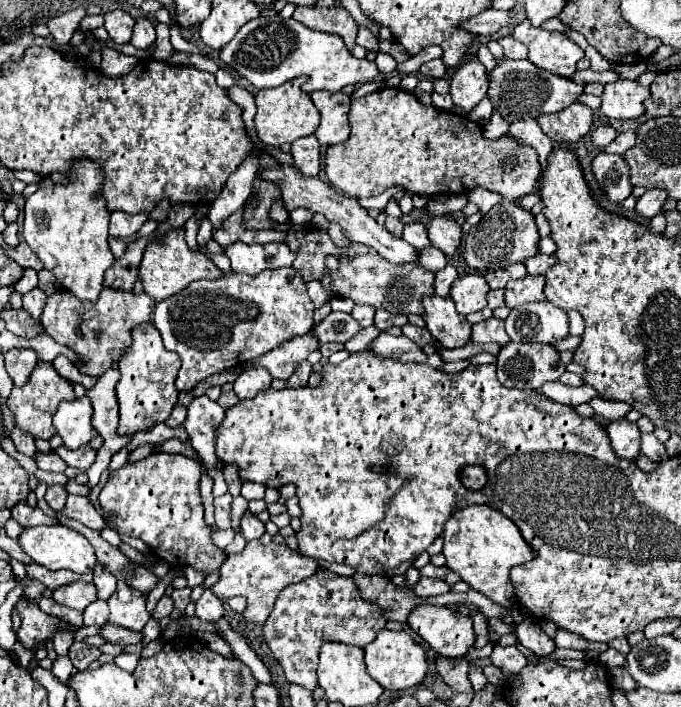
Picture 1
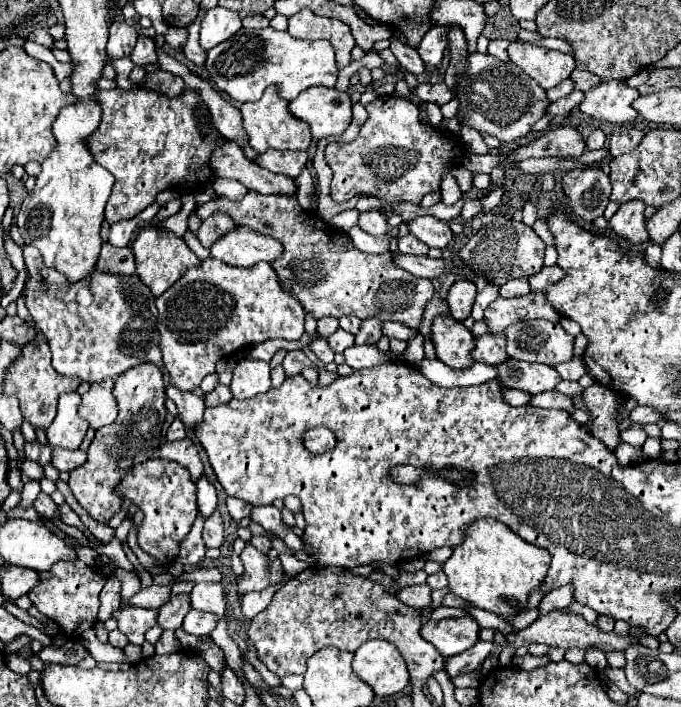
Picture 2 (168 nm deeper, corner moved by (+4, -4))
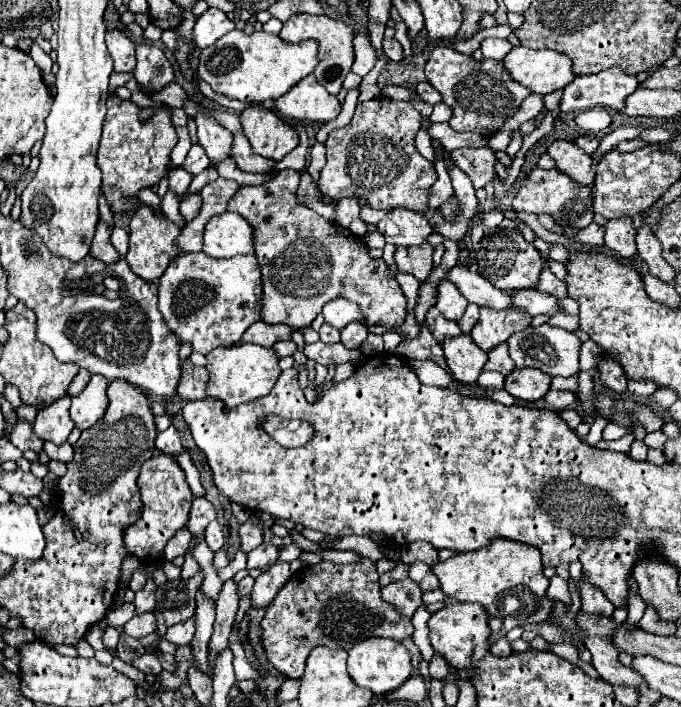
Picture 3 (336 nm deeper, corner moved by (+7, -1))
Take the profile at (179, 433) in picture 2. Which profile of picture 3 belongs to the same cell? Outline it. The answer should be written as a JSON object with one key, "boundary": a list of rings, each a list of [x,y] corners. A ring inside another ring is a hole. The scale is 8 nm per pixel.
{"boundary":[[[170,426],[168,430],[160,432],[158,438],[156,438],[156,448],[164,454],[176,454],[182,450],[182,444],[180,444],[180,434],[174,426]]]}

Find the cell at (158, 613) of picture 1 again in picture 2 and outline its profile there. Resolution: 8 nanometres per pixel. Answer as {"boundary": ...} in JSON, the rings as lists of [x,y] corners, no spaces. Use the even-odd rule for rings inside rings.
{"boundary":[[[181,593],[181,595],[171,595],[169,601],[159,607],[159,627],[177,631],[177,629],[183,625],[185,615],[187,615],[191,609],[193,609],[193,607],[191,607],[189,595],[185,595],[185,593]]]}

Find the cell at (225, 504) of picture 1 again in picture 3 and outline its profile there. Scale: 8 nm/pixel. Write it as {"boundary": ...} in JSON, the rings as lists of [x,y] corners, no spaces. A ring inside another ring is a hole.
{"boundary":[[[216,520],[210,522],[208,528],[206,528],[206,544],[208,544],[210,550],[214,550],[214,552],[218,552],[218,550],[222,548],[222,544],[224,544],[224,536],[222,536],[220,524],[218,524]]]}

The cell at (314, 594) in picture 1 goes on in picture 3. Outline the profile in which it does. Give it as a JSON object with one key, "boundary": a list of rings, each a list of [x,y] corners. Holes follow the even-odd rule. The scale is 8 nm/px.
{"boundary":[[[368,558],[344,566],[322,560],[294,572],[276,598],[266,606],[266,614],[260,622],[262,646],[268,662],[282,674],[300,678],[304,672],[304,660],[314,646],[348,650],[354,642],[372,636],[392,638],[396,642],[410,638],[414,634],[412,620],[380,598],[378,578],[374,562]]]}

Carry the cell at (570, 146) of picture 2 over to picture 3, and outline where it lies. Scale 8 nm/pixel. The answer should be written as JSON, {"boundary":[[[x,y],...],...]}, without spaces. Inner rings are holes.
{"boundary":[[[556,140],[546,150],[554,160],[556,168],[572,176],[578,184],[590,186],[594,182],[594,170],[592,170],[592,158],[580,148],[576,148],[574,142],[568,140]]]}

